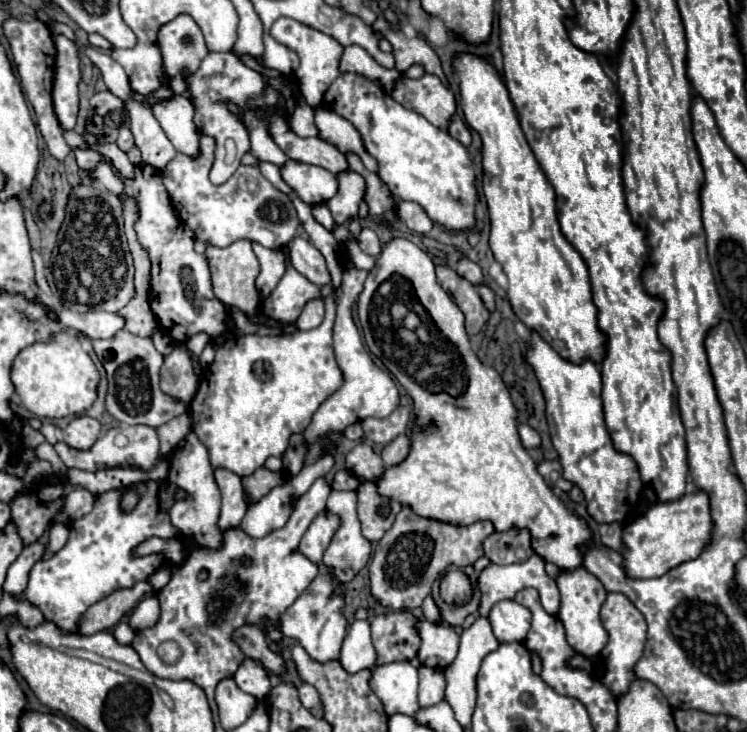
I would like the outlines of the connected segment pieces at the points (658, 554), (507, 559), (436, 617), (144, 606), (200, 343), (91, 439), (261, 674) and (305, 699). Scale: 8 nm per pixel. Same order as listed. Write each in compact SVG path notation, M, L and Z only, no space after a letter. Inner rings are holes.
M706 492L686 494L672 502L652 504L642 516L636 516L624 528L624 568L630 578L656 578L668 570L698 558L710 544L714 522L710 514L710 496Z
M510 530L510 532L494 532L484 540L484 554L494 564L514 564L524 562L532 556L530 548L530 534L528 530ZM522 546L522 558L518 558L518 548Z
M428 596L424 602L422 602L422 614L424 614L424 618L428 618L430 622L440 622L440 612L436 610L436 604L434 604L434 600Z
M154 594L154 596L140 600L140 604L132 610L130 626L134 630L144 630L148 626L154 626L158 622L158 616L160 616L160 608L158 608L158 598Z
M196 334L196 336L192 336L192 338L186 342L186 348L190 350L192 358L198 360L198 356L202 354L202 350L204 350L206 344L208 344L208 336L206 336L206 334Z
M80 416L74 418L64 430L62 430L62 440L74 450L90 450L94 442L98 440L102 430L102 424L94 418Z
M246 658L242 664L240 664L240 670L236 672L234 676L236 684L240 690L252 694L254 698L266 698L266 694L270 692L270 680L268 680L268 672L252 662L252 658Z
M302 684L302 686L298 688L298 694L300 694L300 702L302 702L308 710L320 704L320 698L318 698L316 688L314 688L314 686L310 686L310 684Z

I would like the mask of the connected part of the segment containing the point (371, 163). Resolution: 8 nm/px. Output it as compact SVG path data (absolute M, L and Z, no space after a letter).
M316 108L314 124L318 128L318 138L320 140L336 146L342 154L354 152L370 172L378 170L376 160L370 154L364 154L364 146L360 146L360 134L356 134L356 128L348 120L340 118L332 110Z

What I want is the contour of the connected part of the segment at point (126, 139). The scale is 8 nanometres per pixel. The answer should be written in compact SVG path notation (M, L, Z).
M122 126L122 128L120 128L120 134L118 134L116 144L118 144L118 148L120 148L120 150L124 150L124 152L128 152L128 150L134 146L132 132L130 132L126 126Z

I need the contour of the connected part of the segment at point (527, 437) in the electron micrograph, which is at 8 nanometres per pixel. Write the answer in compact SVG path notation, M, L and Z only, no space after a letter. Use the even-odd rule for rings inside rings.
M520 424L518 426L518 432L520 432L520 440L522 440L522 444L530 450L530 448L540 448L540 434L534 430L534 428L530 428L528 424Z

